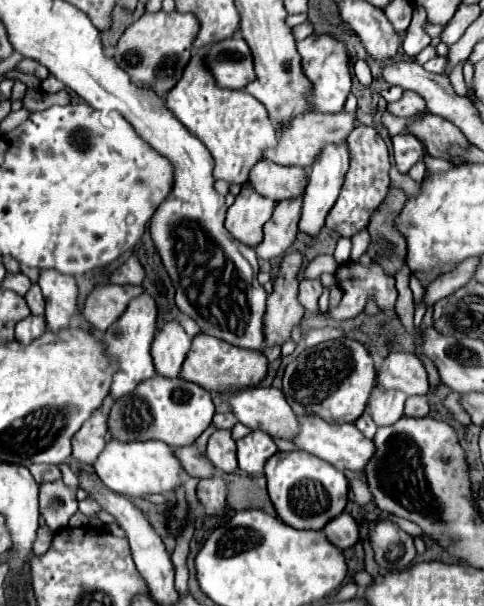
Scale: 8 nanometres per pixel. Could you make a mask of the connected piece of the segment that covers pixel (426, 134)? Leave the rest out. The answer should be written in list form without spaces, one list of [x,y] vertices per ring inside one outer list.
[[[430,112],[412,120],[406,132],[416,136],[426,146],[428,154],[434,158],[448,158],[446,150],[450,144],[468,146],[466,136],[460,132],[460,128],[456,128],[456,124],[452,124],[450,120],[442,116],[430,114]]]

